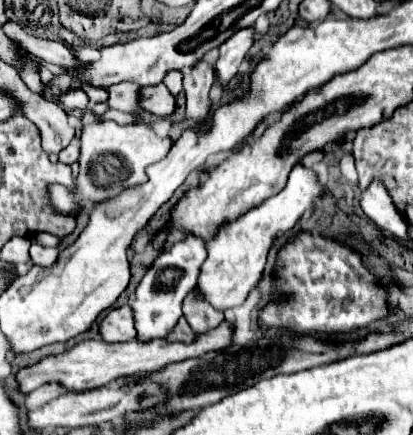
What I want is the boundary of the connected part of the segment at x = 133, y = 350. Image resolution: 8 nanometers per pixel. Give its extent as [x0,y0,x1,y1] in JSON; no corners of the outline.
[18,321,234,393]

